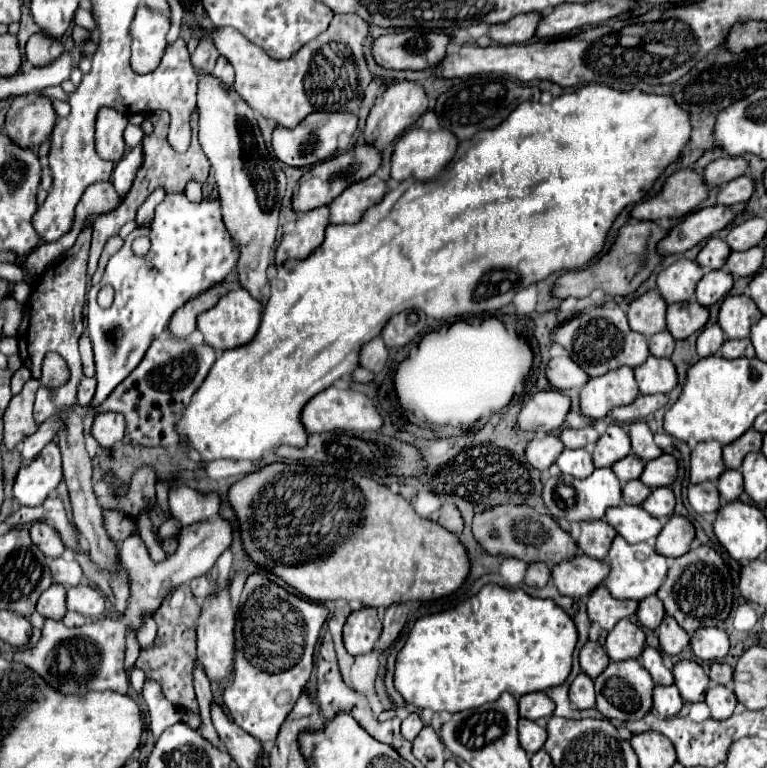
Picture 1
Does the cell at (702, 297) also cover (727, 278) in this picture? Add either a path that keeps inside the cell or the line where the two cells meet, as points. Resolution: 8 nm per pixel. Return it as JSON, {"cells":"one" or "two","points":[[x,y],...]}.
{"cells":"one","points":[[714,288]]}

